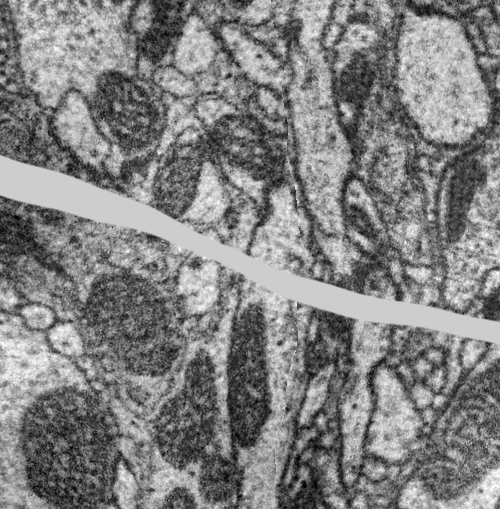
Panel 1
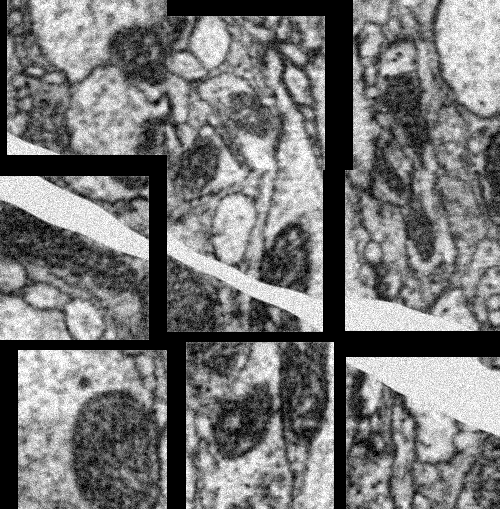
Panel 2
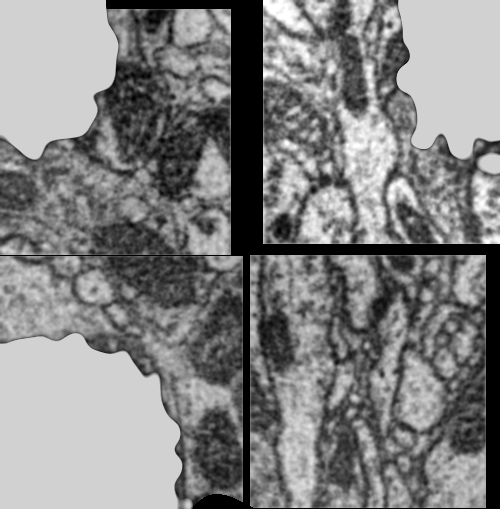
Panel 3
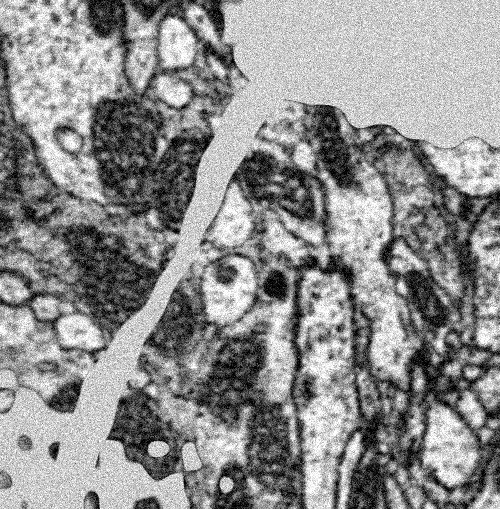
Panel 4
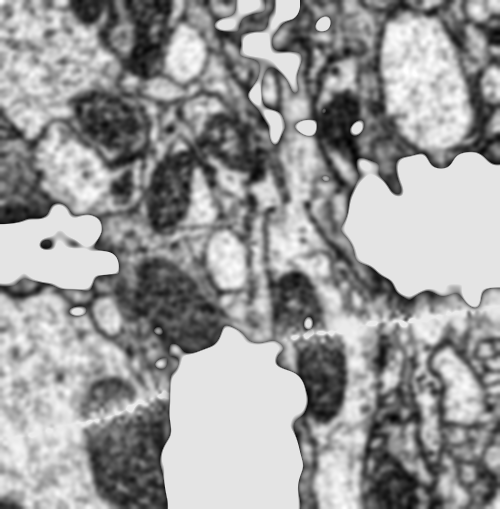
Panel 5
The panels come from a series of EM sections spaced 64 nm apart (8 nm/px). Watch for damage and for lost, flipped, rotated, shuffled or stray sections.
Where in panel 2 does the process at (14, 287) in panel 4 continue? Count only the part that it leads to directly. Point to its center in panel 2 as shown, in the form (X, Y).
(8, 275)

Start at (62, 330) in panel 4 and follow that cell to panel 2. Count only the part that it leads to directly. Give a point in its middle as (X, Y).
(86, 324)

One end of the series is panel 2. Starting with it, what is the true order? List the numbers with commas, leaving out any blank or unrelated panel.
2, 5, 1, 3, 4

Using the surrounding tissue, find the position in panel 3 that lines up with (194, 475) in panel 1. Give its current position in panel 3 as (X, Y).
(233, 403)

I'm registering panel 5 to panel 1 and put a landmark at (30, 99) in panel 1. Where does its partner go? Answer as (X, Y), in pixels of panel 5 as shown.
(13, 137)

